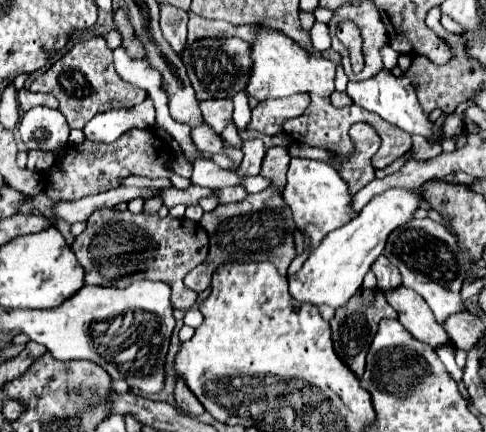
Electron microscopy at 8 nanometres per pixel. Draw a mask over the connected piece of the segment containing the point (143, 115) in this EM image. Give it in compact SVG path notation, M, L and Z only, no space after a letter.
M147 98L145 102L133 108L119 108L119 110L97 114L93 120L85 124L83 132L87 140L93 142L115 142L121 134L133 128L151 130L153 126L155 126L155 108L153 108L153 100Z

